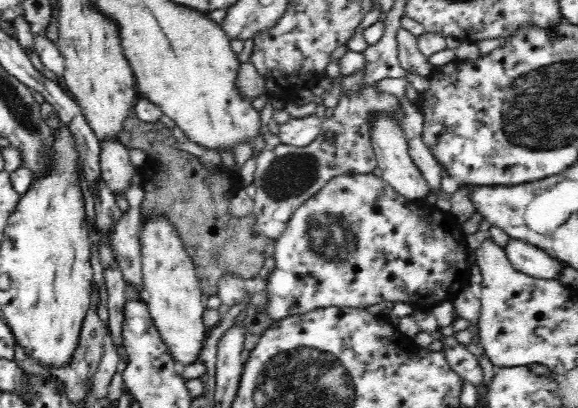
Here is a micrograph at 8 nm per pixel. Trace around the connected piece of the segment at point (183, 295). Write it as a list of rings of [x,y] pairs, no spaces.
[[[166,218],[147,219],[144,229],[140,231],[139,242],[142,256],[142,291],[146,295],[146,304],[154,325],[176,363],[180,367],[192,365],[198,361],[209,331],[203,322],[203,313],[207,309],[202,302],[204,291],[199,284],[192,258]]]

